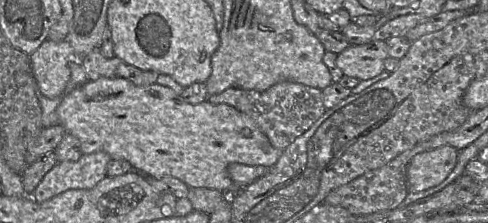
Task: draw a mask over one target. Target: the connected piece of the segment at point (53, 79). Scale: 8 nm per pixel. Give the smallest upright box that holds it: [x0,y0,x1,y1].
[30,40,76,98]

